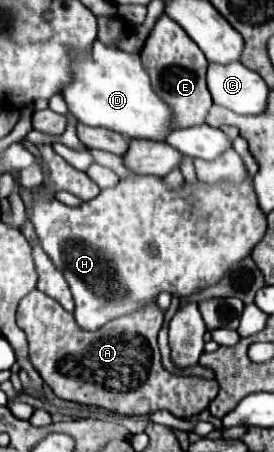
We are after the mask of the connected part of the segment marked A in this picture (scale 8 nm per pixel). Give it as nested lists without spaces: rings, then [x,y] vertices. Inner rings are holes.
[[[34,289],[30,291],[18,305],[16,323],[26,333],[28,339],[28,353],[30,363],[40,373],[42,381],[54,391],[56,397],[80,405],[96,405],[110,413],[118,415],[152,415],[156,411],[170,411],[178,419],[192,419],[200,411],[208,407],[208,403],[216,397],[218,385],[216,381],[204,381],[198,377],[182,377],[182,375],[170,375],[162,363],[160,363],[160,351],[158,351],[158,331],[164,321],[164,313],[156,307],[156,303],[150,303],[130,315],[118,317],[110,323],[106,323],[98,331],[84,331],[76,325],[74,315],[64,311],[54,299],[44,295],[42,291]]]

